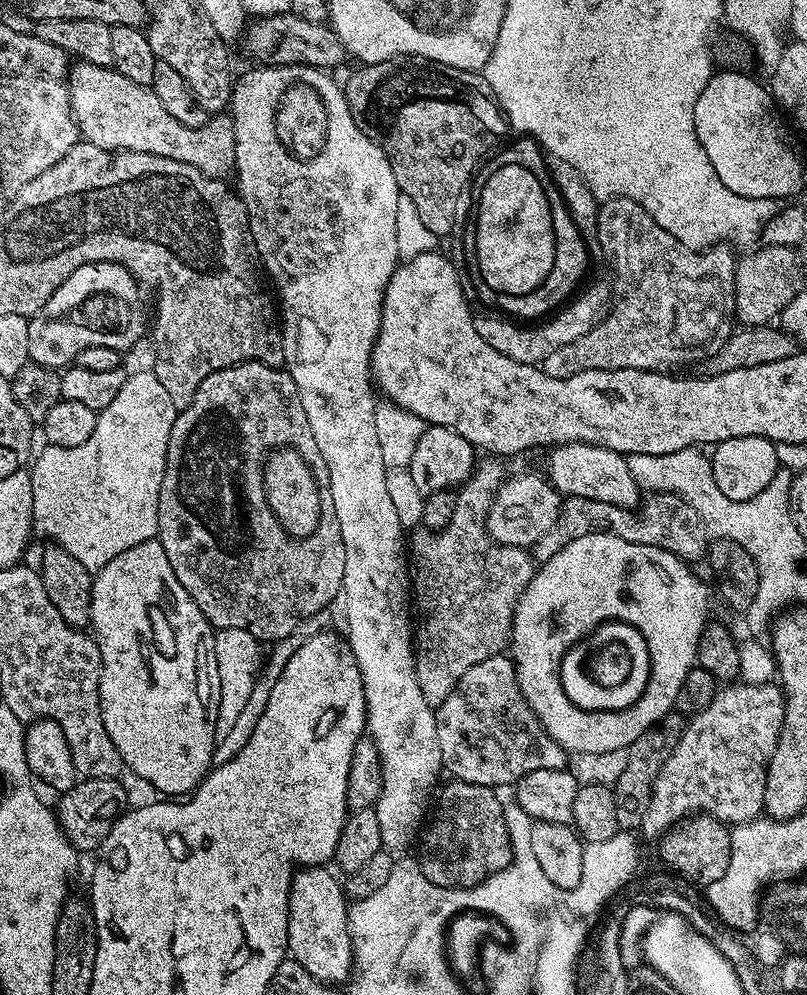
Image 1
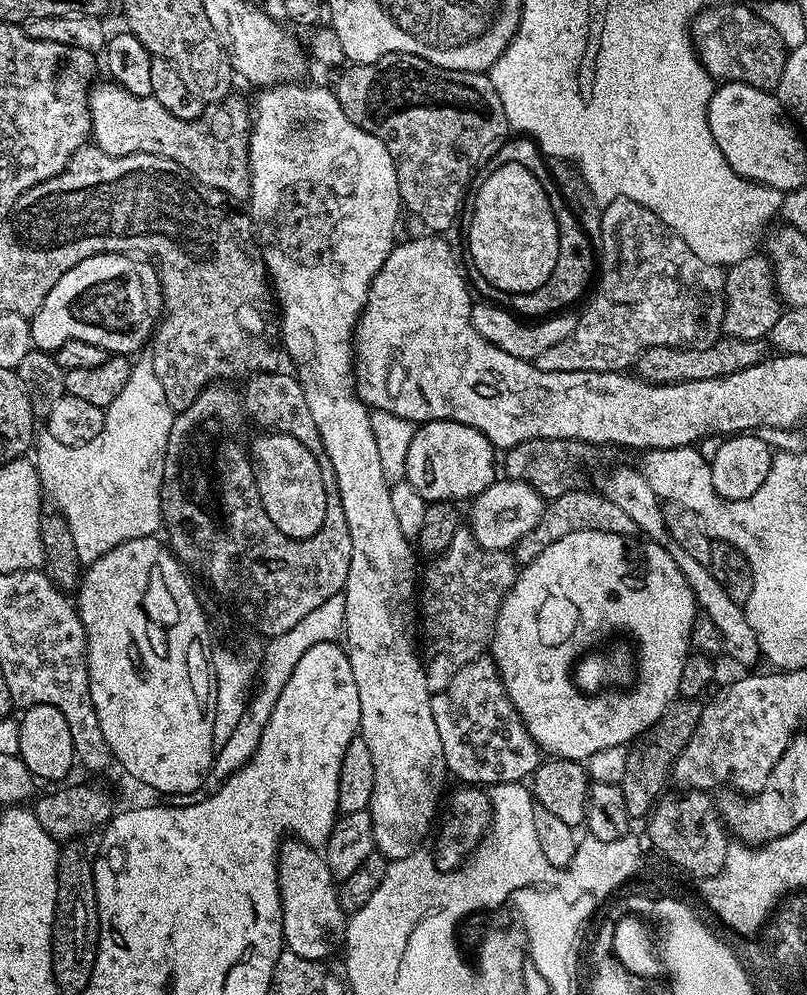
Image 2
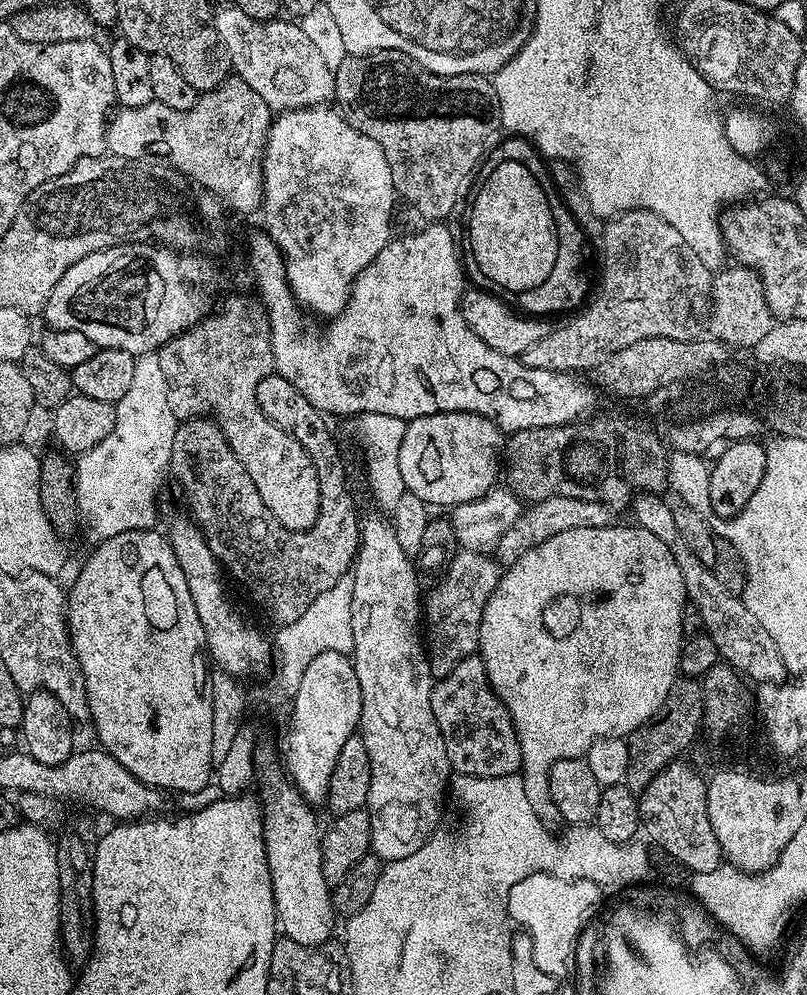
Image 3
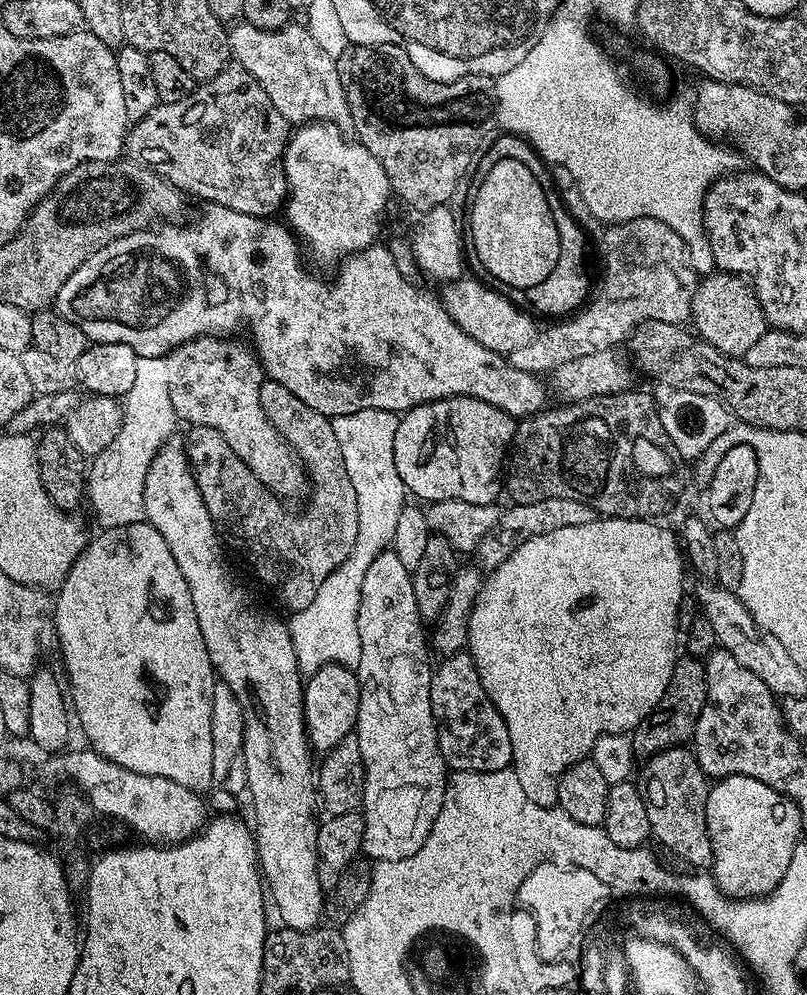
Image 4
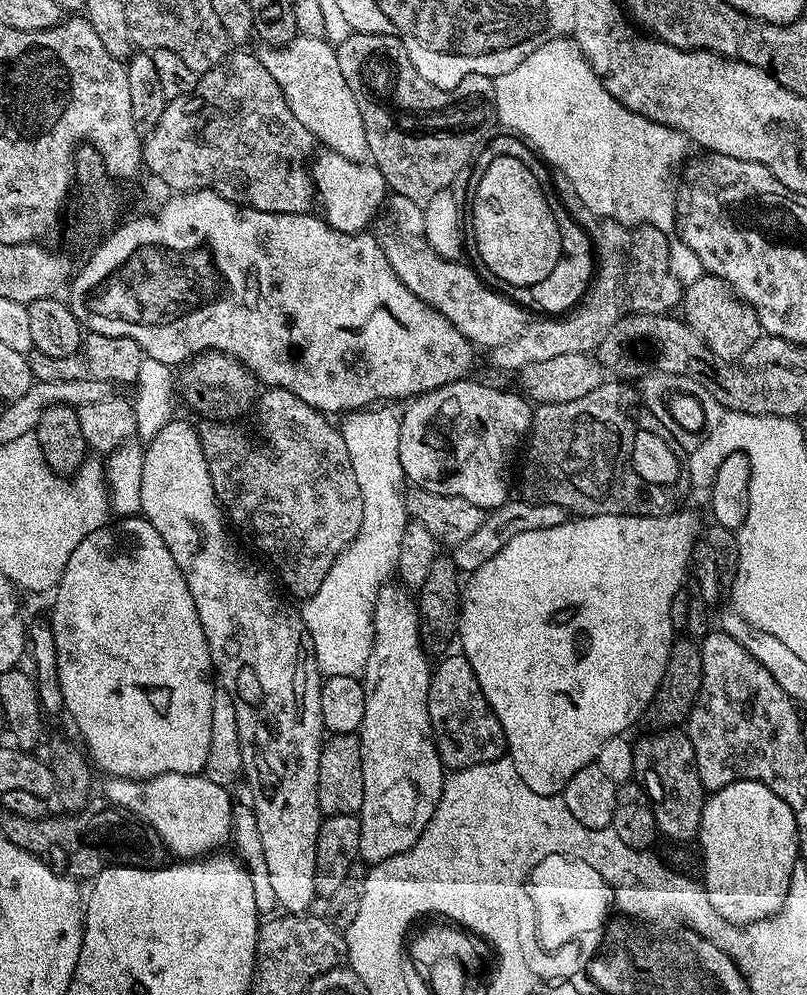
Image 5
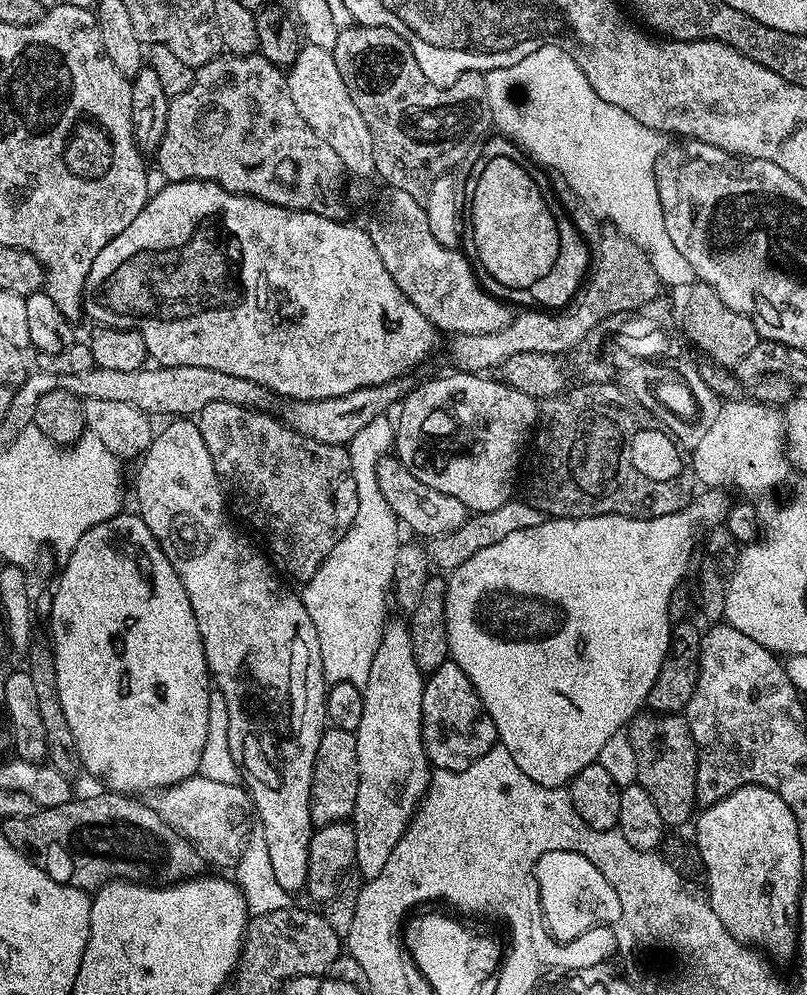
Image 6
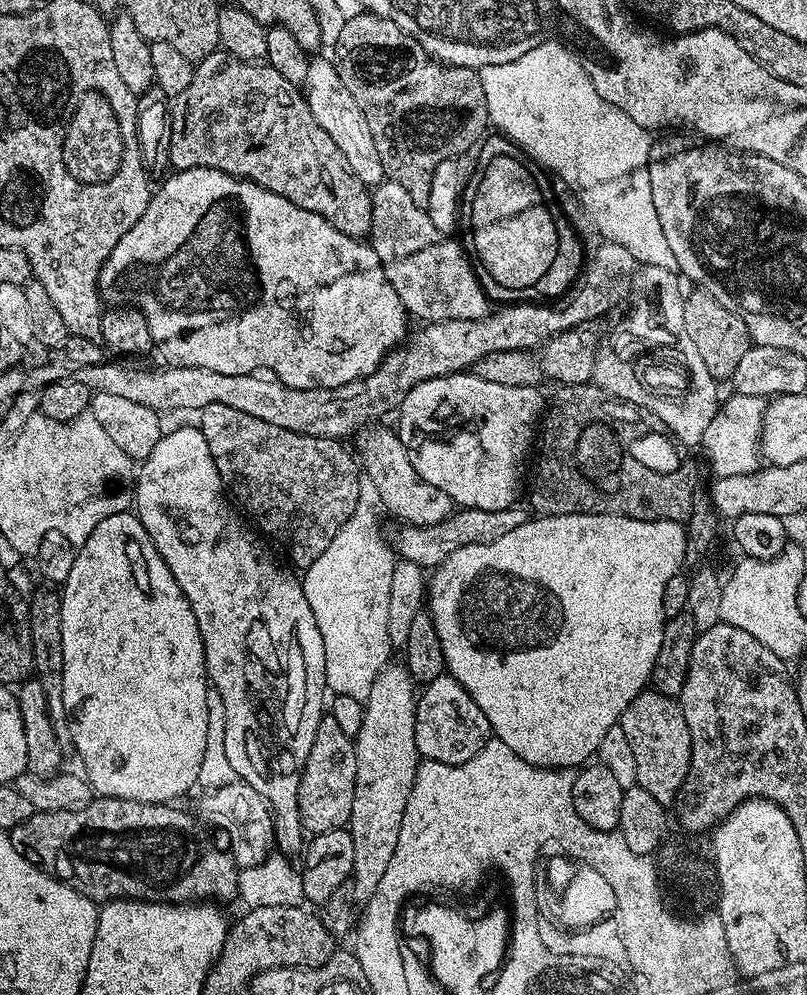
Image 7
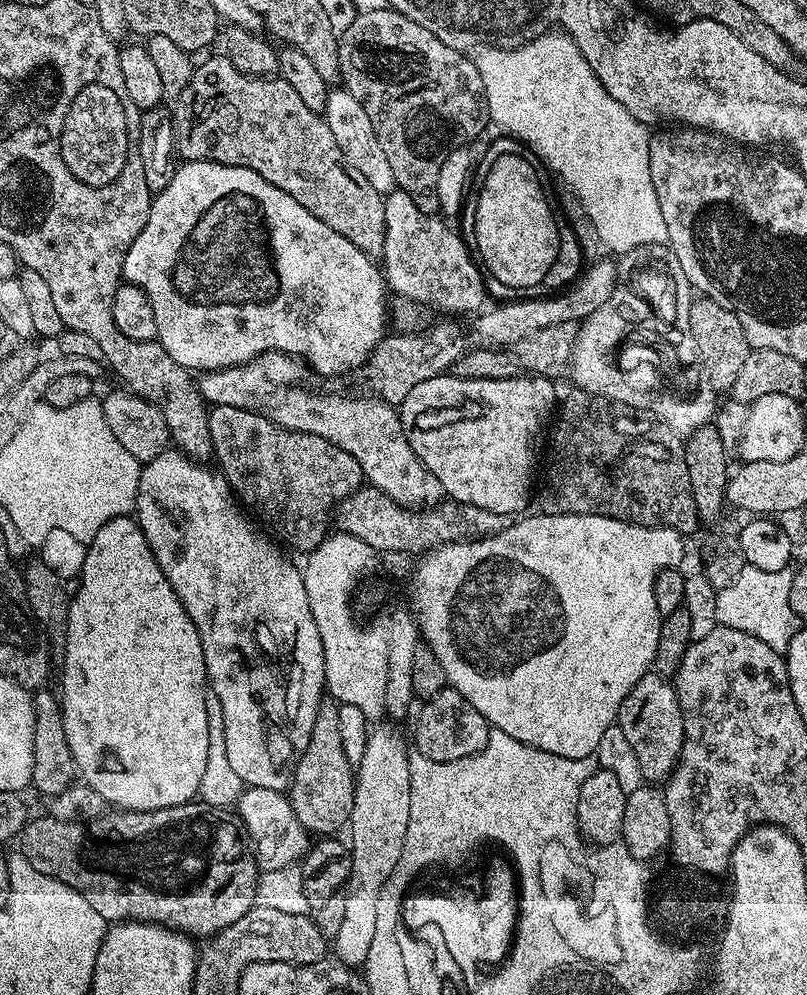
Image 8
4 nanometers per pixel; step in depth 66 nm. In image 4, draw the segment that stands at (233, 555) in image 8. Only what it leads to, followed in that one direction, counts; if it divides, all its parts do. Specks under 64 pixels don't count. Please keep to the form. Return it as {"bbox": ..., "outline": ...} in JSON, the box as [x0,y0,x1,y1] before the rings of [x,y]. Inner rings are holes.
{"bbox":[144,443,326,932],"outline":[[[179,443],[165,444],[154,462],[150,462],[150,470],[146,472],[144,515],[147,523],[152,524],[162,538],[166,538],[170,554],[174,554],[174,562],[178,562],[178,570],[182,570],[182,578],[186,578],[190,586],[190,602],[194,602],[194,614],[198,614],[198,627],[202,629],[202,642],[206,642],[215,675],[230,686],[238,698],[238,706],[242,706],[242,759],[248,779],[247,795],[252,796],[252,808],[256,811],[256,859],[260,862],[267,895],[271,903],[272,900],[276,903],[279,923],[283,927],[308,932],[321,923],[326,893],[318,882],[318,780],[314,775],[314,752],[308,742],[308,728],[304,725],[305,681],[294,654],[292,635],[283,619],[280,621],[276,616],[259,612],[252,605],[247,590],[236,581],[228,565],[228,556],[220,545],[221,533],[210,518],[210,510],[206,510],[206,502],[202,502],[196,475],[188,462],[188,453]]]}

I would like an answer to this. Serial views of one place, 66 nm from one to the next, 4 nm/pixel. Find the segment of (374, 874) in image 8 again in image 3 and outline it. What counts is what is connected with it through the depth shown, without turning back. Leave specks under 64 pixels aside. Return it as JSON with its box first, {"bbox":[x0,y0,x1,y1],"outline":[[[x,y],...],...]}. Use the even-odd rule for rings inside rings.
{"bbox":[350,519,453,862],"outline":[[[365,519],[360,529],[360,550],[356,554],[355,564],[350,569],[352,582],[350,618],[352,619],[352,629],[354,630],[354,648],[350,653],[350,659],[352,665],[356,667],[356,677],[362,690],[362,714],[360,715],[358,735],[366,742],[366,750],[370,754],[370,794],[368,795],[366,811],[370,818],[370,830],[372,831],[371,851],[384,862],[410,858],[410,854],[414,854],[414,850],[418,850],[423,844],[433,839],[435,832],[432,831],[439,826],[440,815],[444,812],[444,791],[447,788],[449,791],[450,777],[453,775],[450,762],[446,758],[442,734],[438,730],[438,722],[434,718],[434,710],[430,706],[434,677],[432,675],[432,666],[428,663],[425,645],[422,643],[422,592],[420,596],[420,584],[416,581],[416,572],[418,573],[418,568],[414,563],[413,557],[408,556],[406,550],[402,550],[402,545],[399,544],[391,523],[387,519]]]}

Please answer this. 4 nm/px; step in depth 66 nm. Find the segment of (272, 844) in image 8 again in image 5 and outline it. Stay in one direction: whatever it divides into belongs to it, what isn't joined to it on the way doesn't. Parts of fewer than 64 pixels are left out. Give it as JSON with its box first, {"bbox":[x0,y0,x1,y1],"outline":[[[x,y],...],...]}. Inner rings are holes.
{"bbox":[104,774,233,858],"outline":[[[158,774],[145,780],[108,776],[105,781],[104,796],[108,799],[105,801],[155,830],[165,849],[176,855],[173,857],[203,858],[223,849],[220,847],[228,844],[233,835],[233,793],[210,782],[203,774]]]}

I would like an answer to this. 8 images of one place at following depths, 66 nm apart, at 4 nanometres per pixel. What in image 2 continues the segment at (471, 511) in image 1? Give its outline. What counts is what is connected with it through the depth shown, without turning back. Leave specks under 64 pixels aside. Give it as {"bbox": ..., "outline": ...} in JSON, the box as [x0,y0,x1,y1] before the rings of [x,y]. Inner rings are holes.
{"bbox":[418,530,518,693],"outline":[[[468,530],[456,532],[450,546],[433,560],[418,588],[422,663],[432,693],[441,692],[466,662],[489,651],[500,603],[518,575],[518,565],[507,551],[486,550]]]}

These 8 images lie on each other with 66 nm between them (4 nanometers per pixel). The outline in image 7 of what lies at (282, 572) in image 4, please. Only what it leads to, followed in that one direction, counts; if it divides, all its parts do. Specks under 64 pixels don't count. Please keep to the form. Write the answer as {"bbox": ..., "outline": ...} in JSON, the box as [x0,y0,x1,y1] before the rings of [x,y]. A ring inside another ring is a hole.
{"bbox":[198,402,362,569],"outline":[[[219,402],[199,409],[198,416],[200,433],[202,438],[206,438],[206,446],[210,446],[210,458],[214,458],[214,466],[218,466],[225,489],[234,500],[236,495],[235,503],[252,515],[251,523],[265,537],[273,536],[278,543],[288,547],[288,556],[297,564],[297,569],[309,568],[314,558],[330,546],[334,534],[346,526],[358,506],[362,468],[357,457],[353,453],[351,456],[341,441],[298,434],[294,430],[274,426],[274,422],[242,414],[242,410],[234,410],[231,406],[221,406]]]}

